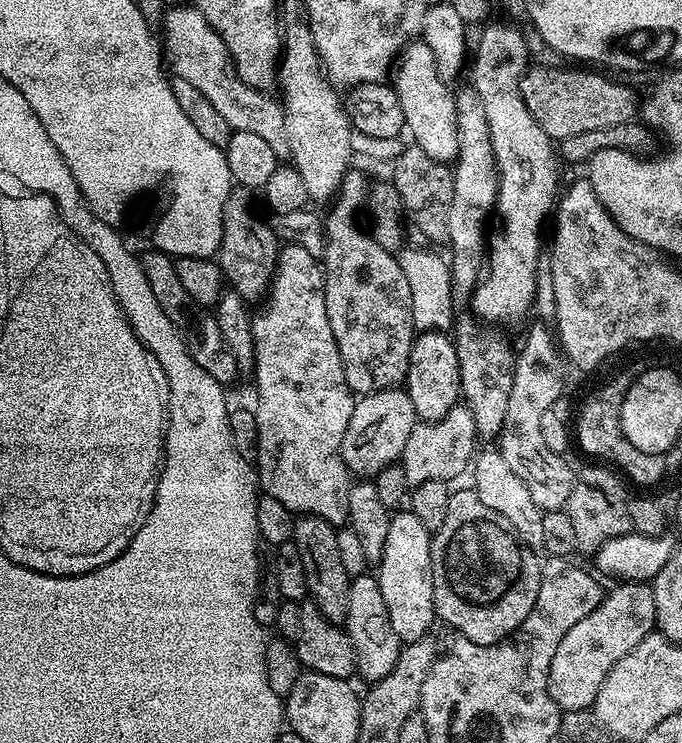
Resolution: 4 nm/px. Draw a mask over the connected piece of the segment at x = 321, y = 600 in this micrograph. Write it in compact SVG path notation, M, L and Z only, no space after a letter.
M300 516L293 526L292 540L298 546L302 566L306 569L306 586L311 603L322 610L330 622L343 626L346 614L350 614L350 590L352 577L346 566L342 566L342 553L338 551L337 525L317 516Z

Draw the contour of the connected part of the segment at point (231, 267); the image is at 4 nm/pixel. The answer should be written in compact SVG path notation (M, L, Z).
M233 187L222 206L222 242L218 263L231 291L238 293L245 302L253 302L272 287L282 244L276 241L275 230L262 217L256 216L248 196L251 196L249 189Z

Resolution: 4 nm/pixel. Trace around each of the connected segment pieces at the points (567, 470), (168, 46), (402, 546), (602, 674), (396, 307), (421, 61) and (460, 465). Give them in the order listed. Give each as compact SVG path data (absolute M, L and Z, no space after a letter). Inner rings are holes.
M536 322L528 328L524 336L524 345L518 348L514 358L512 372L512 389L510 402L506 406L506 418L498 437L498 450L506 462L510 462L510 470L526 482L526 490L530 490L530 498L544 512L555 512L563 509L570 498L570 490L576 481L574 468L564 461L561 453L550 450L542 438L542 414L546 410L557 407L560 395L564 392L564 368L566 360L558 347L558 337L547 323Z
M180 4L177 8L169 7L164 13L162 29L162 56L167 67L175 75L186 78L202 95L218 114L226 118L233 132L250 130L250 134L258 134L266 138L266 143L272 147L277 161L284 162L290 157L290 138L286 134L286 118L284 105L279 99L266 92L259 92L254 86L242 82L232 65L230 54L226 50L226 42L219 32L206 22L206 18L194 6L188 8Z
M397 511L393 515L378 568L380 572L375 573L375 578L386 602L386 611L390 613L390 626L394 626L394 634L398 634L404 644L429 635L433 631L432 623L438 620L434 606L432 536L426 526L414 518L412 511Z
M620 582L615 587L597 608L590 610L582 622L567 632L562 642L558 642L554 662L550 662L548 693L564 712L591 709L614 662L626 658L626 654L630 654L630 650L634 650L634 646L638 646L638 642L642 642L642 638L649 636L656 627L651 583Z
M349 170L342 178L342 186L340 191L336 193L331 201L332 209L328 212L324 224L322 220L322 232L324 228L324 236L328 241L324 244L324 256L322 255L322 267L324 270L324 297L326 298L326 318L330 318L330 330L334 330L334 342L338 342L338 354L342 358L342 370L346 374L346 382L350 386L353 394L360 396L369 396L378 390L386 390L387 388L398 388L403 385L404 375L408 373L408 363L410 362L410 350L414 339L414 325L412 323L412 303L410 302L410 285L406 282L406 274L402 274L402 266L399 259L393 253L386 251L382 246L378 246L378 242L374 242L374 238L369 236L367 231L358 223L357 217L361 215L362 209L365 207L369 189L364 188L364 176L356 170Z
M423 42L405 44L395 65L394 76L395 72L394 87L402 102L404 127L407 135L412 135L411 143L426 150L430 158L445 162L455 161L458 154L456 98L453 89L438 74L438 66L434 62L430 46Z
M461 402L453 406L442 418L437 420L420 420L410 430L406 446L399 458L399 465L404 468L406 482L415 486L431 480L455 482L464 471L469 471L477 455L478 437L474 426L474 414L470 414L467 404Z

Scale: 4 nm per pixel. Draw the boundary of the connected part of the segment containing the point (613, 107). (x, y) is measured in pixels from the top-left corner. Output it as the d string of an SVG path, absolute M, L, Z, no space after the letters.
M540 64L529 67L520 80L520 89L534 118L538 118L538 126L546 130L548 137L553 142L559 142L570 138L570 134L582 134L582 130L606 130L606 126L618 126L637 119L636 116L636 92L632 88L623 88L615 84L608 76L602 76L598 72L582 72L578 68L547 68Z

